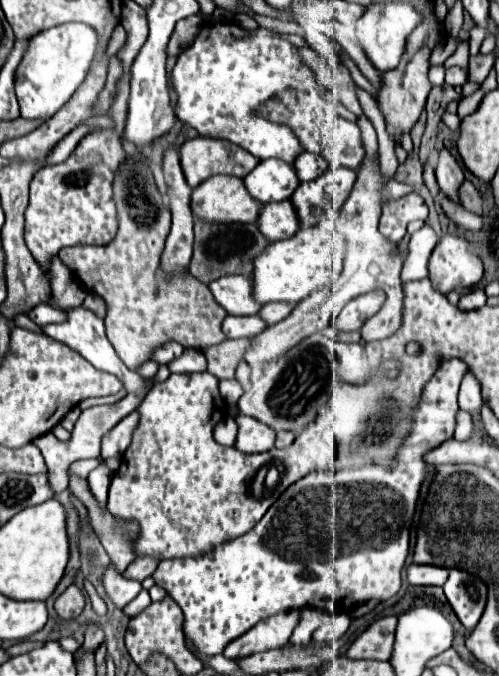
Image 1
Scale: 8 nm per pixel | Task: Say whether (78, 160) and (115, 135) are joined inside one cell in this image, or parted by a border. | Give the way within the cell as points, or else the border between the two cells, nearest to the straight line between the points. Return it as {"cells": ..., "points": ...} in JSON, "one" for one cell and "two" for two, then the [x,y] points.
{"cells":"one","points":[[95,144]]}

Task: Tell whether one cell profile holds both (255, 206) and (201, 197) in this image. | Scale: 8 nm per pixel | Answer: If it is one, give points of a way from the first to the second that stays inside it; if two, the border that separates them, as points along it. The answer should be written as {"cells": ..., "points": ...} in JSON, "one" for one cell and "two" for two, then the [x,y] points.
{"cells":"one","points":[[225,206]]}

